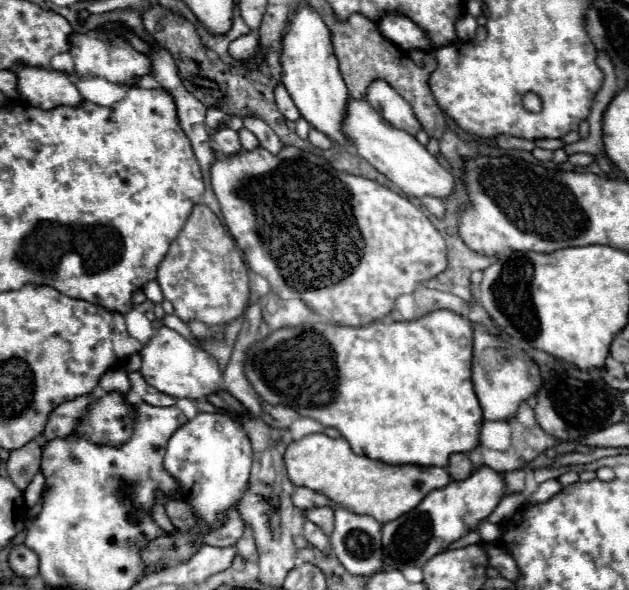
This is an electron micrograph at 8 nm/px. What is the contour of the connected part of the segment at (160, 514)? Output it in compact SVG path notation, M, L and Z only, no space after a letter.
M158 502L158 504L154 506L152 516L154 516L154 520L156 520L166 532L176 532L176 526L174 526L172 520L166 516L166 512L164 512L164 504L162 504L162 502Z

